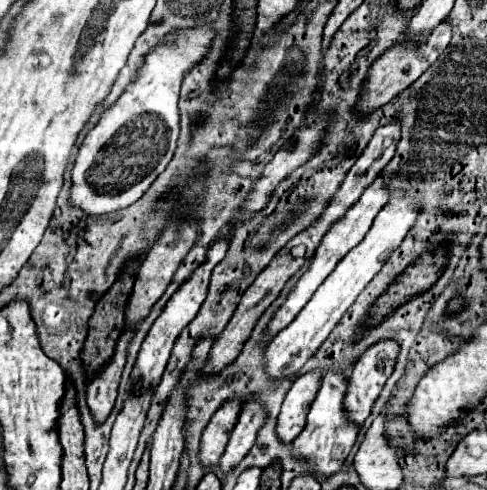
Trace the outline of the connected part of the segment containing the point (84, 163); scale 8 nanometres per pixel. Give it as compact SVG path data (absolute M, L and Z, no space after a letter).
M210 26L178 30L144 60L138 78L88 132L72 170L70 202L86 214L106 214L136 202L166 168L178 138L178 90L184 74L208 54L214 32Z

